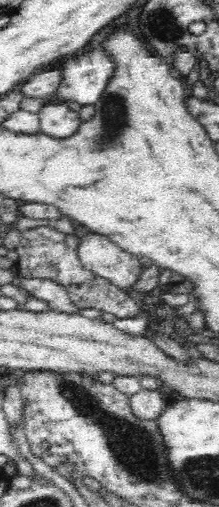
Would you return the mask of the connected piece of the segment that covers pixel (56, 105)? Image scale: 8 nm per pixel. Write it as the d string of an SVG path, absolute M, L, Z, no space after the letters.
M46 101L37 113L40 131L55 138L65 138L79 128L79 114L64 101Z

